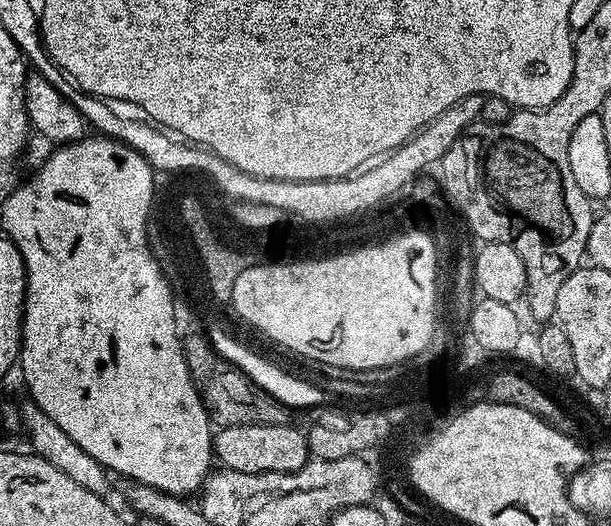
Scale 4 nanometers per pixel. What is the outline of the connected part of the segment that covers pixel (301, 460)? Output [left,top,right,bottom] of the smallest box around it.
[213,424,311,474]

